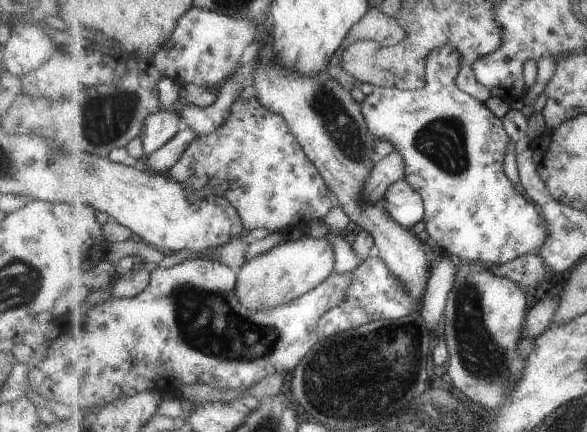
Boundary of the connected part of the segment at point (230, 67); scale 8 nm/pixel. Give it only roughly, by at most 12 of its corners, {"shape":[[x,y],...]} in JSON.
{"shape":[[193,6],[157,72],[221,87],[259,36],[251,18]]}

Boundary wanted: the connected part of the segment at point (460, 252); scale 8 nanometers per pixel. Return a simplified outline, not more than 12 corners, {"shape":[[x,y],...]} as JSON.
{"shape":[[429,53],[425,88],[362,109],[405,158],[443,253],[500,266],[547,222],[505,176],[511,137]]}

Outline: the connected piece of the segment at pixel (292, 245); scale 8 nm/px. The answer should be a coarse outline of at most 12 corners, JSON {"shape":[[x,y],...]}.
{"shape":[[303,234],[238,269],[251,312],[285,306],[335,272],[335,248]]}

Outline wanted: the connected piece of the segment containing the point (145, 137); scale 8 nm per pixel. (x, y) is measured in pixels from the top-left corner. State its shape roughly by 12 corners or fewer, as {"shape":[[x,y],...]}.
{"shape":[[162,108],[149,115],[143,154],[153,154],[183,129],[178,112]]}

